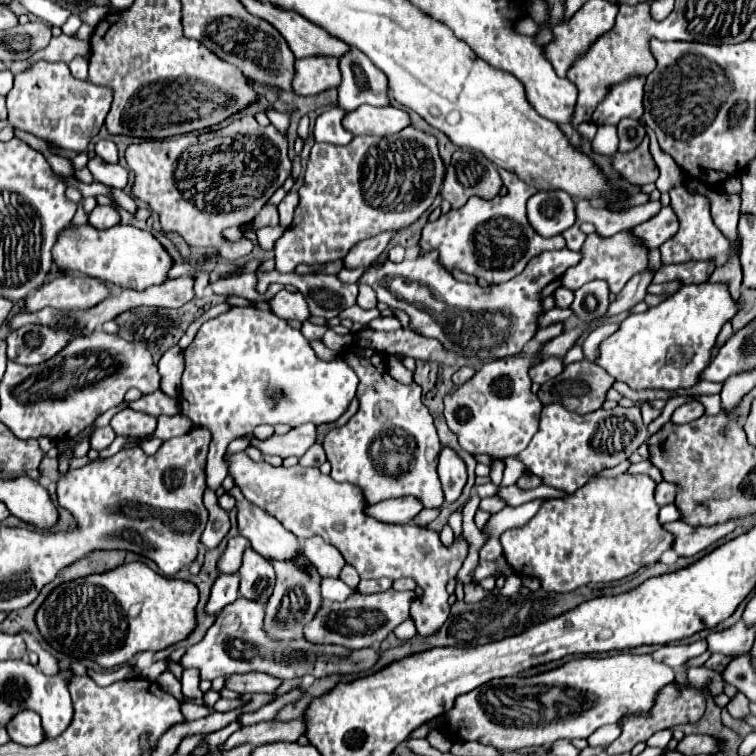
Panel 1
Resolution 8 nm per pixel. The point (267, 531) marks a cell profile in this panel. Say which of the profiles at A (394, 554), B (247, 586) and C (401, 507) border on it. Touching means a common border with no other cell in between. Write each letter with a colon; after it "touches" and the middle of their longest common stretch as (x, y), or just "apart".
A: touches (279, 521)
B: touches (259, 553)
C: apart

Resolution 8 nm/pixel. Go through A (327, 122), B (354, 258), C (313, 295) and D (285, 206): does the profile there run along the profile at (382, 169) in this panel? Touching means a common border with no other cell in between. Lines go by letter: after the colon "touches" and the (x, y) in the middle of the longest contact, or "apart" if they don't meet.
A: touches (335, 143)
B: touches (367, 238)
C: touches (284, 272)
D: touches (294, 211)

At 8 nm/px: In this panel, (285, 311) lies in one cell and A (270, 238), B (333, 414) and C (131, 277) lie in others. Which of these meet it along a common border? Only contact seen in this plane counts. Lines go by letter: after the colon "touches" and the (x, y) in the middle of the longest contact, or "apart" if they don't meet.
A: apart
B: touches (279, 316)
C: apart

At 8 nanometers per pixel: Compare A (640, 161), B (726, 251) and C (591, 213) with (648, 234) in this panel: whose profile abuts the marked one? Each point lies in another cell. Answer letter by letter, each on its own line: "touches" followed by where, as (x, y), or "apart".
A: apart
B: touches (677, 228)
C: touches (647, 220)

